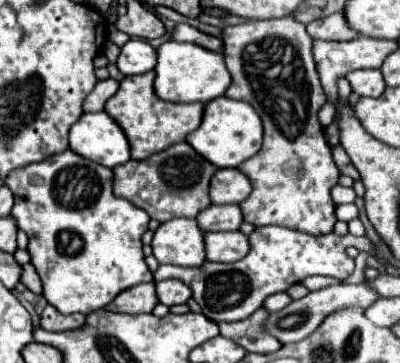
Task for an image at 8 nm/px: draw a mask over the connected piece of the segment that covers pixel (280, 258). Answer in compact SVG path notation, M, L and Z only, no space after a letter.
M265 225L257 227L249 235L249 253L235 263L209 263L205 261L201 267L173 267L159 265L153 273L155 281L163 279L181 279L193 291L193 299L201 305L203 313L211 321L241 321L247 319L253 311L261 307L261 303L273 295L287 291L291 285L301 283L307 275L327 275L345 281L353 273L353 259L347 255L347 247L357 247L361 251L373 249L369 239L355 237L351 233L337 235L309 235L289 227Z

